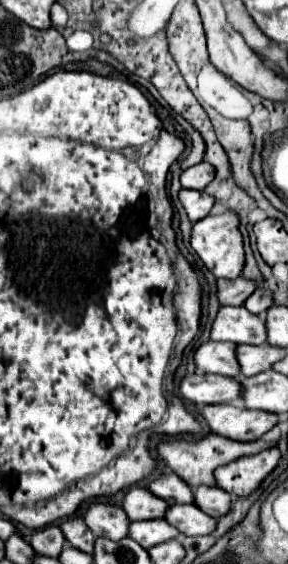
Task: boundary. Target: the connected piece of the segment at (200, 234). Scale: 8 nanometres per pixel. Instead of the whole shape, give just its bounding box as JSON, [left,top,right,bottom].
[191,211,245,279]

